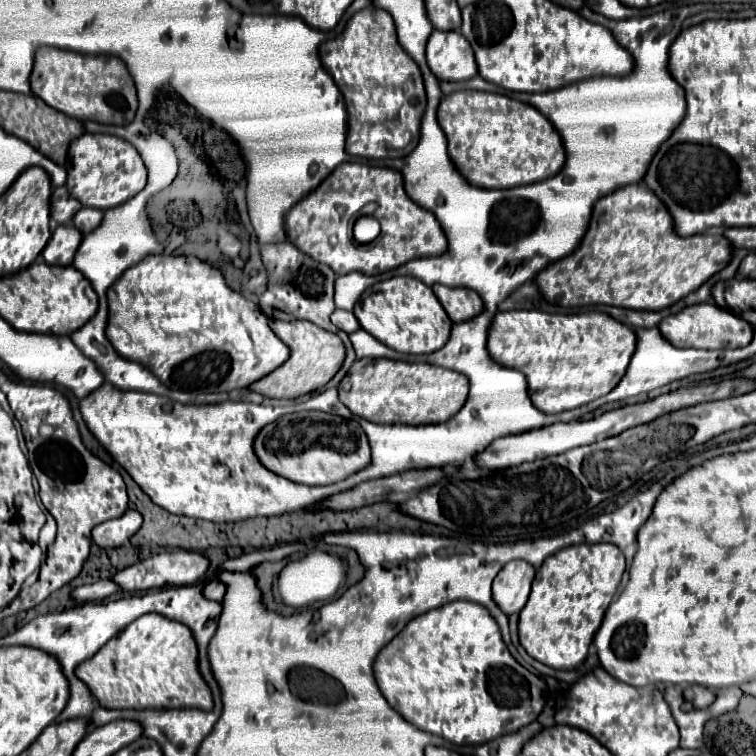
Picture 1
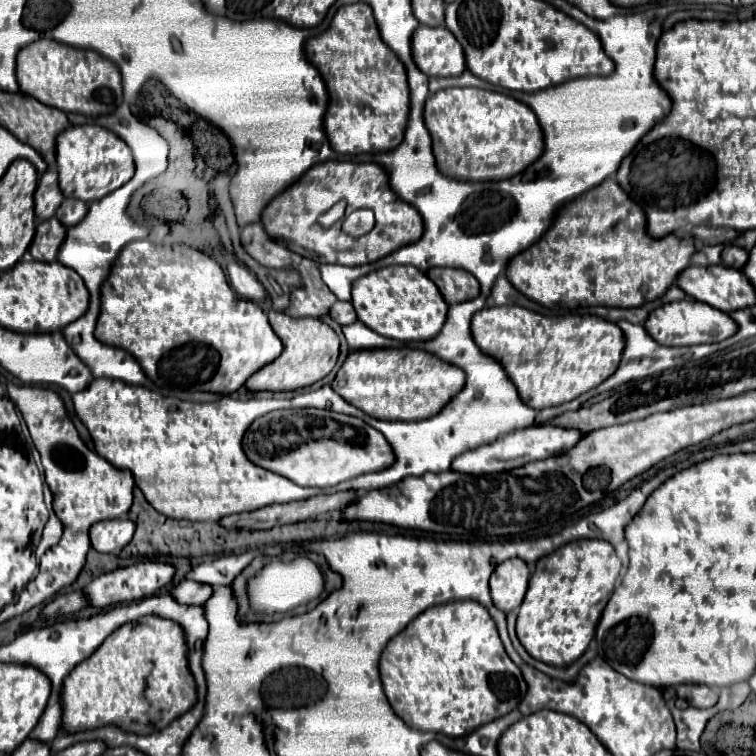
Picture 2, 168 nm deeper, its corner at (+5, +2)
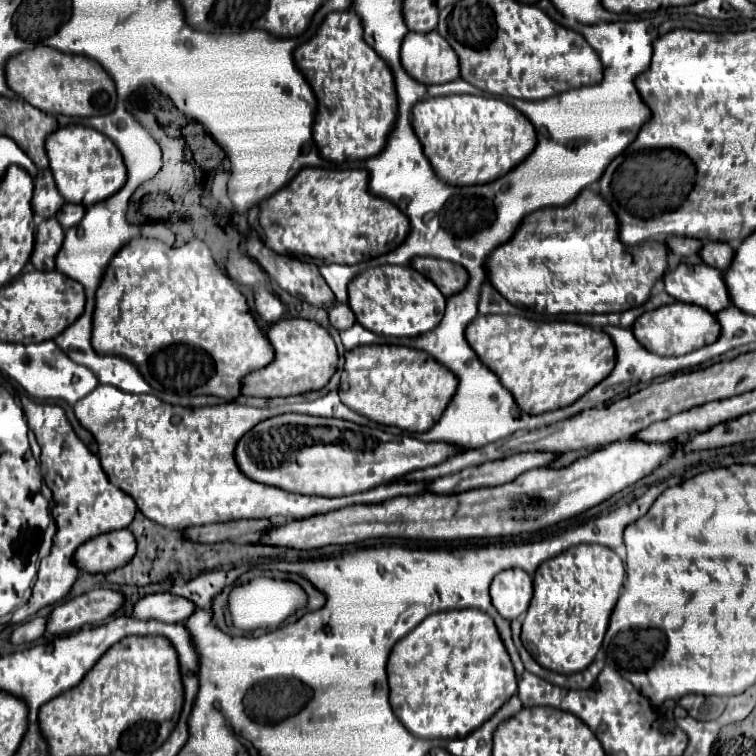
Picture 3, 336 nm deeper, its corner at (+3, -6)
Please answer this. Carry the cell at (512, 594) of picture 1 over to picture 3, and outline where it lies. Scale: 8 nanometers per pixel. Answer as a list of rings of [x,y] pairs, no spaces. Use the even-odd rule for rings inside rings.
[[[522,569],[500,571],[490,585],[490,597],[496,611],[512,621],[528,609],[532,599],[532,577]]]

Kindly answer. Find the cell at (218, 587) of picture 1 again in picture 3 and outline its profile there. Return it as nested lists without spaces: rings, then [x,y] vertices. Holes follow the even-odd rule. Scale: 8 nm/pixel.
[[[156,593],[156,595],[146,595],[140,599],[130,613],[136,619],[158,619],[158,621],[168,621],[168,623],[180,623],[186,621],[194,613],[196,605],[190,599],[172,595],[172,593]]]

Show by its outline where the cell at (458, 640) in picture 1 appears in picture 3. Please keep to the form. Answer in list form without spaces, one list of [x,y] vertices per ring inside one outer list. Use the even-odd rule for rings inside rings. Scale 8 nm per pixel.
[[[478,609],[440,611],[400,639],[388,657],[390,705],[400,723],[422,739],[462,739],[486,723],[518,691],[518,679],[492,617]]]

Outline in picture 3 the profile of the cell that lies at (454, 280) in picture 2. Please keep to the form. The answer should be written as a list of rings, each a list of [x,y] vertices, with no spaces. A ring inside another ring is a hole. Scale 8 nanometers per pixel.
[[[418,257],[412,261],[412,267],[424,273],[424,277],[428,277],[444,293],[444,297],[452,297],[468,285],[468,271],[450,261]]]

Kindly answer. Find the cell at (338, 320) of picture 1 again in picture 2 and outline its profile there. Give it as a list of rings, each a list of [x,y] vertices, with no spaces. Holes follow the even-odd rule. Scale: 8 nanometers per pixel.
[[[336,301],[330,309],[330,317],[340,323],[340,325],[348,325],[348,323],[354,323],[356,321],[356,311],[352,307],[352,303],[346,303],[346,301]]]

